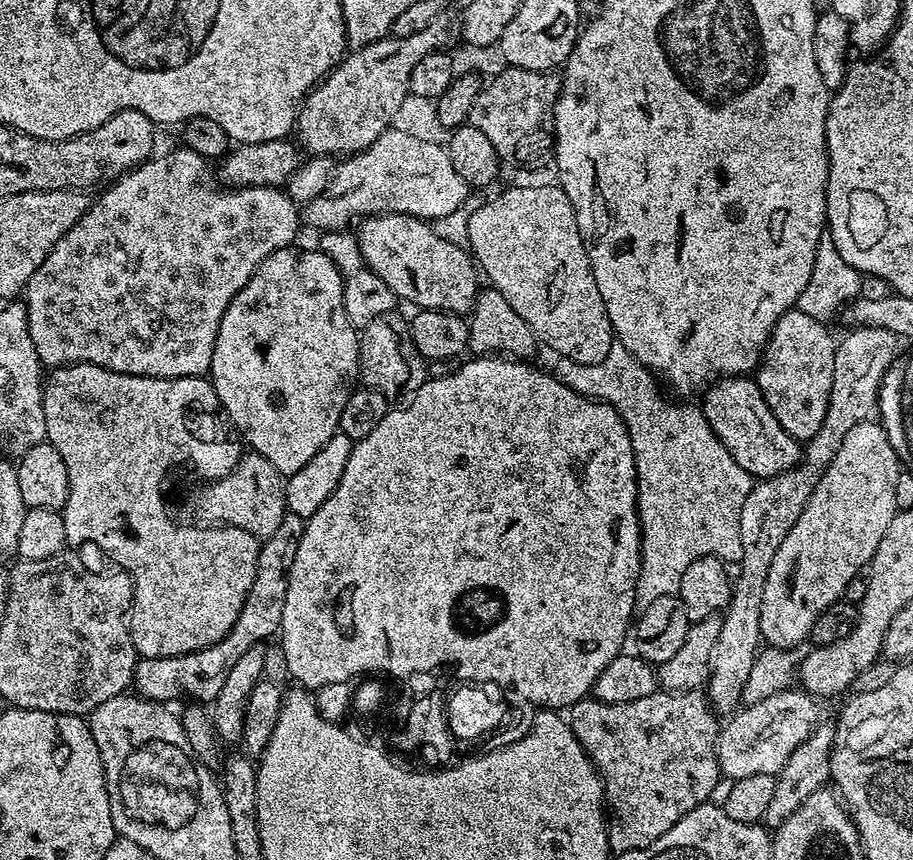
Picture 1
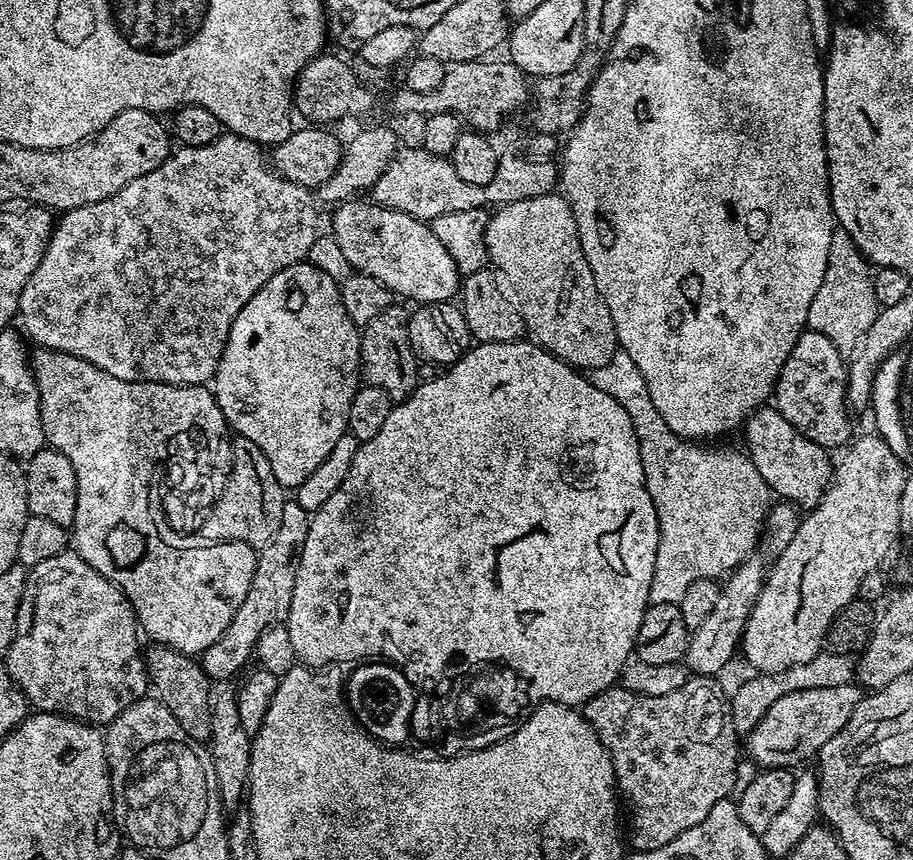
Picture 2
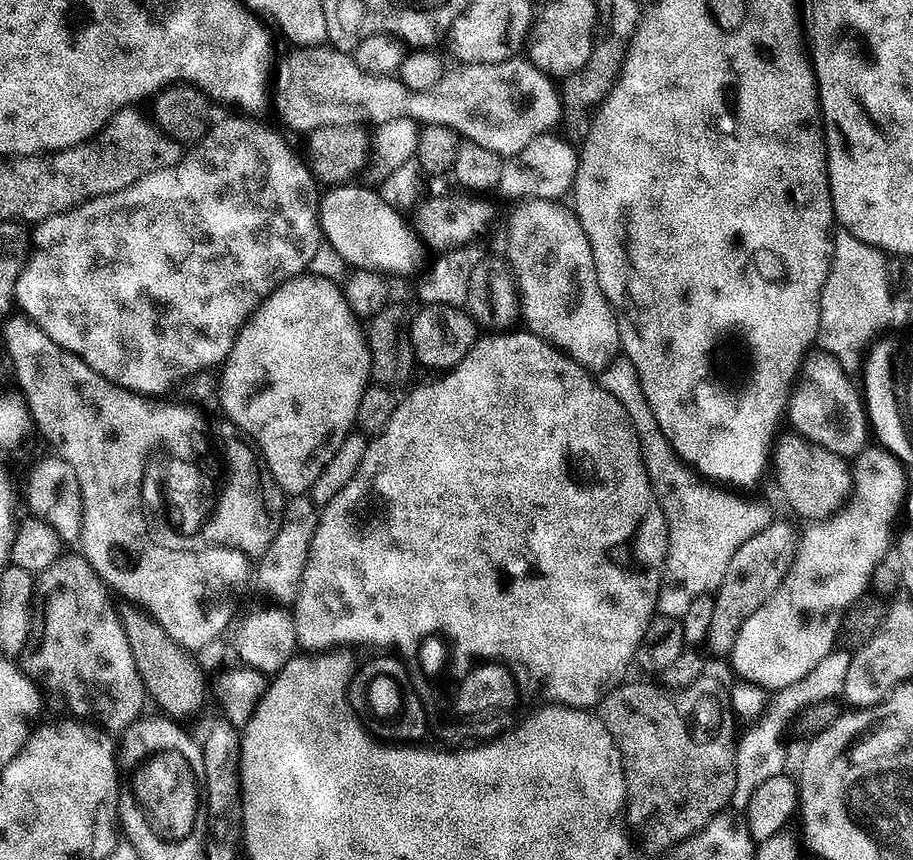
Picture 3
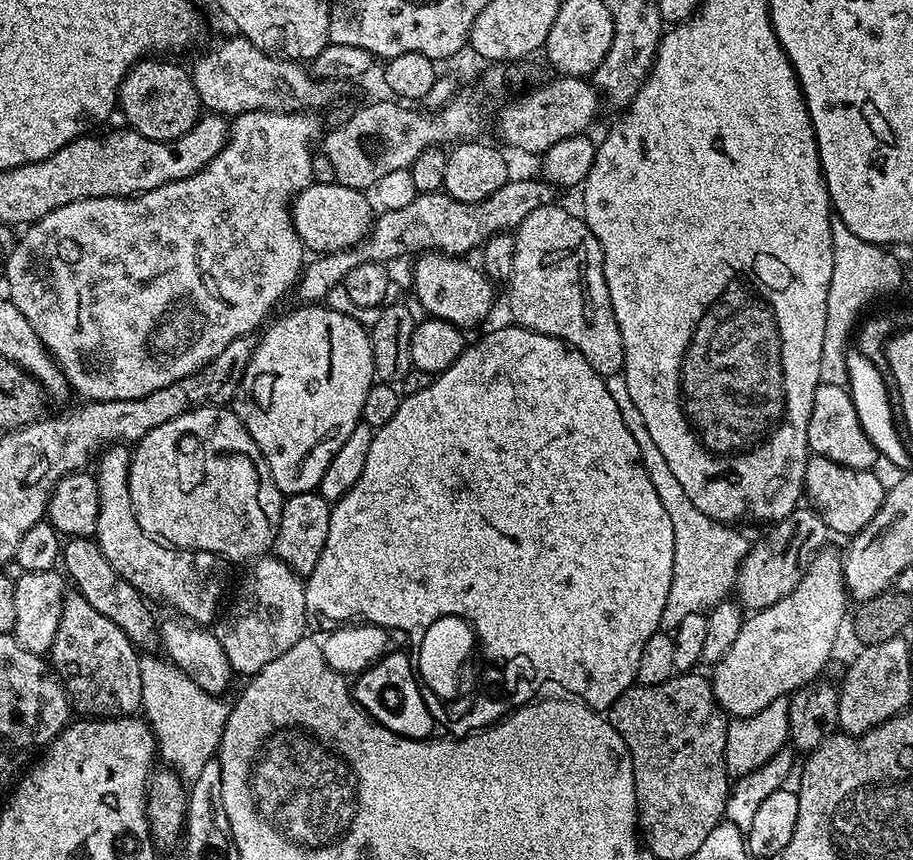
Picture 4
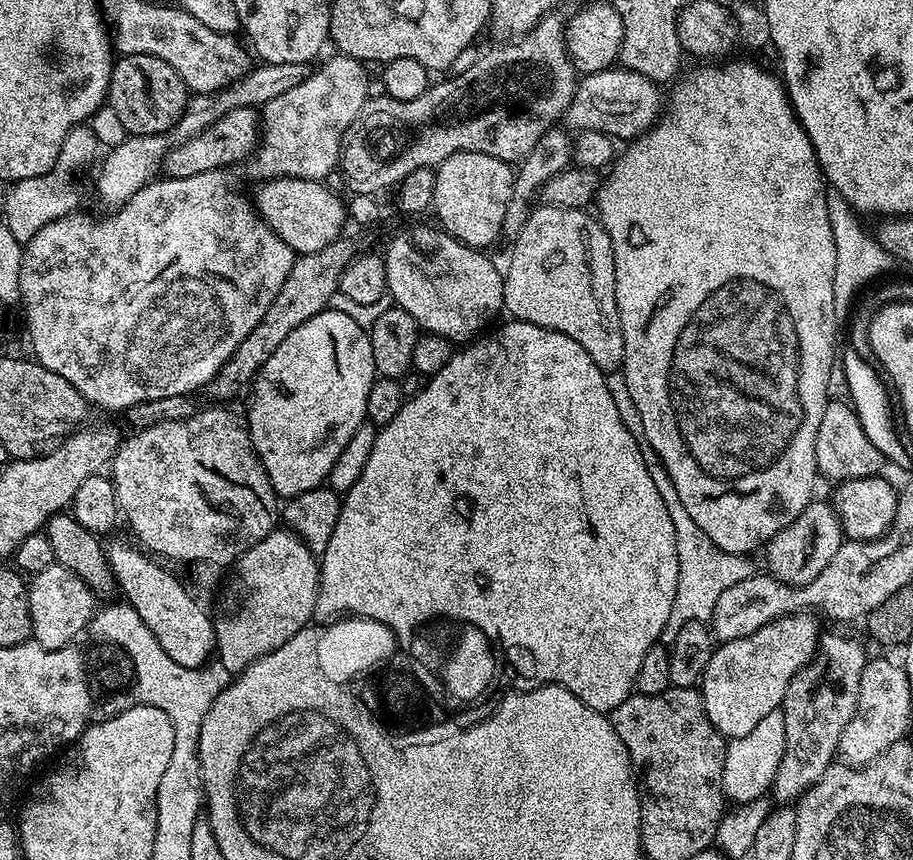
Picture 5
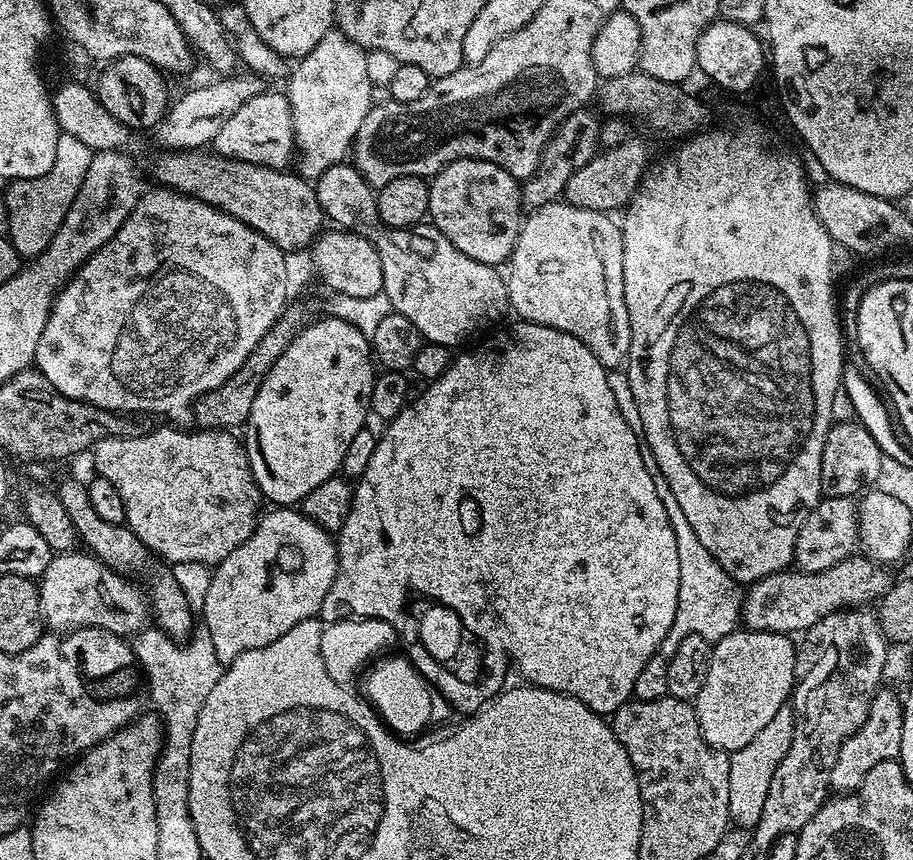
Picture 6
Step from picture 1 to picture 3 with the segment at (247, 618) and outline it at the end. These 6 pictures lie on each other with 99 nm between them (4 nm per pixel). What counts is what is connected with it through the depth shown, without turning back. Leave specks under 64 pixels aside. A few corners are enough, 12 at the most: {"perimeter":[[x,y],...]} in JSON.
{"perimeter":[[285,499],[282,526],[254,564],[254,584],[295,601],[320,513]]}

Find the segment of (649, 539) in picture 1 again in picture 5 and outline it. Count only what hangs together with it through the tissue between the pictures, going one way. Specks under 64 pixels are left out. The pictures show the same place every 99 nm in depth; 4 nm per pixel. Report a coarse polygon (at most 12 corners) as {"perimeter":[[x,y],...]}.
{"perimeter":[[623,371],[606,379],[674,522],[678,590],[663,639],[711,621],[722,592],[750,578],[748,556],[714,546],[690,518],[646,438]]}

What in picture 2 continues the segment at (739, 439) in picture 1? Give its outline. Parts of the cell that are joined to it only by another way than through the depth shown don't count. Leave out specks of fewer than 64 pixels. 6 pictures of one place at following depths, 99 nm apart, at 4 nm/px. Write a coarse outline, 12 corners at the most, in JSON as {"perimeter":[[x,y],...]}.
{"perimeter":[[775,406],[744,421],[746,455],[769,493],[811,510],[833,457]]}

